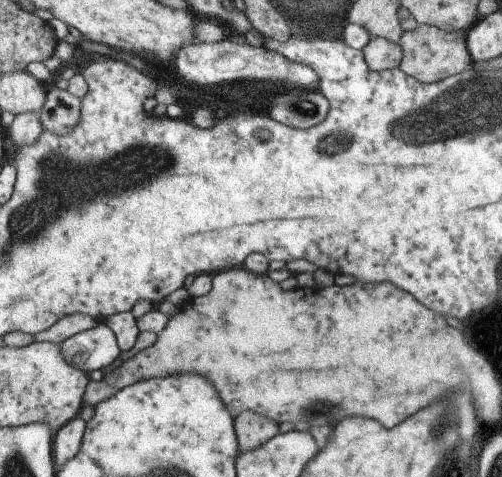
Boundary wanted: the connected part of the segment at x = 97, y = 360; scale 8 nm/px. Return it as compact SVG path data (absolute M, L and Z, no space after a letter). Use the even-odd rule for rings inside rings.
M105 322L71 335L60 347L67 362L87 373L109 368L121 356L117 335Z

